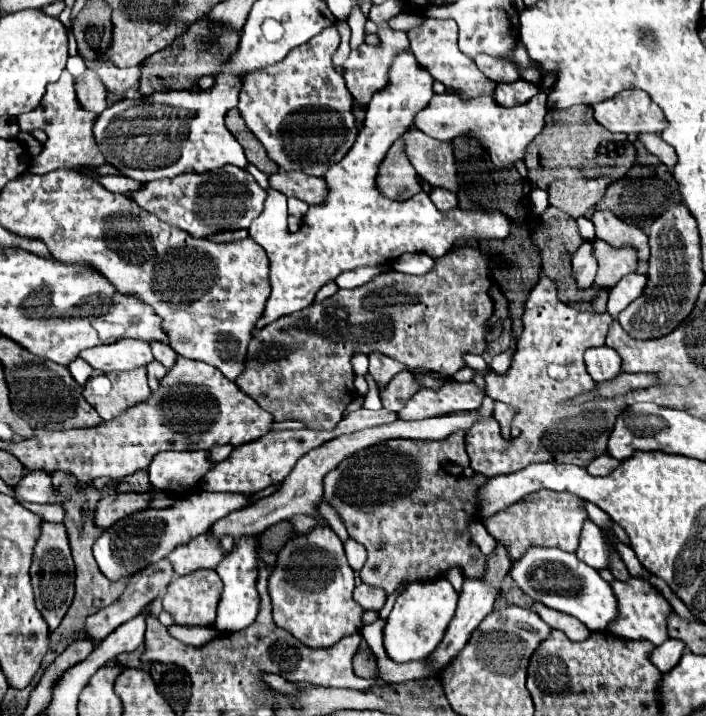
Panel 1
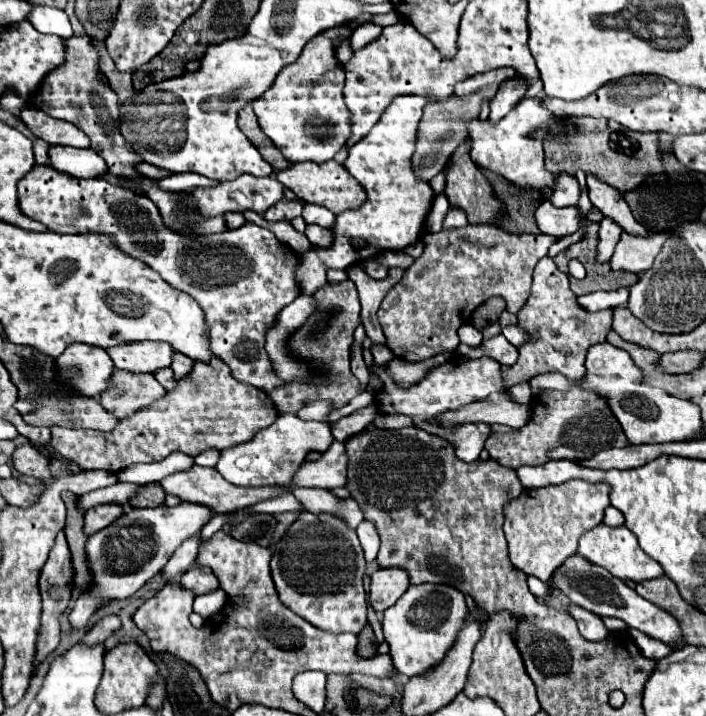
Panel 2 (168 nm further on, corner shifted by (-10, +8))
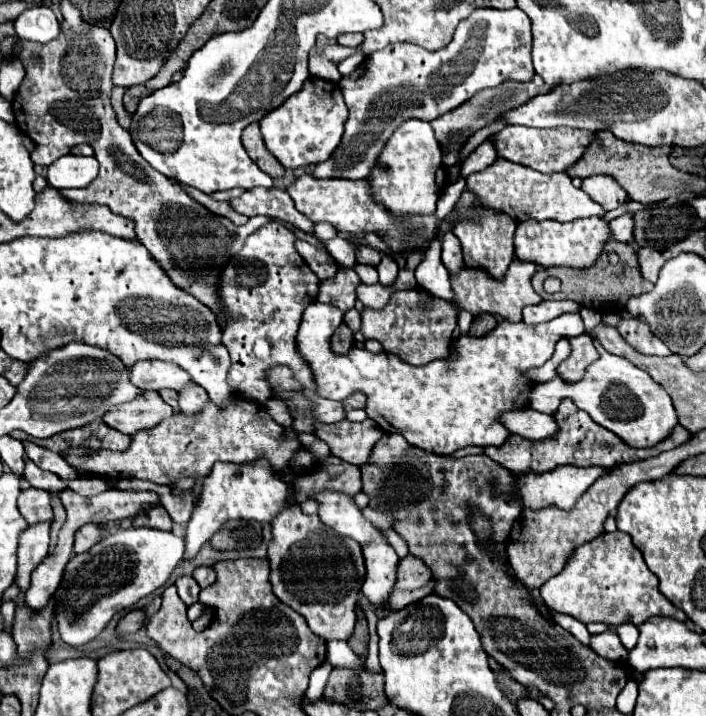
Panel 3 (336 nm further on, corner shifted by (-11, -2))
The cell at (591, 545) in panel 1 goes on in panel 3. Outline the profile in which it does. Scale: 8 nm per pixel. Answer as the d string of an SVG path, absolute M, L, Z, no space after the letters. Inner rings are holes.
M605 532L599 538L575 548L575 554L557 576L549 578L539 588L541 600L563 614L569 614L583 624L605 622L619 626L625 620L633 620L635 626L649 616L671 616L687 622L683 610L675 608L659 590L657 576L647 568L641 550L625 532Z

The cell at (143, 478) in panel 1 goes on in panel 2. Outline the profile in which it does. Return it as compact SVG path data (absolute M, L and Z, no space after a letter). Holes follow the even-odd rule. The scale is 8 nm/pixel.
M146 484L146 488L142 486L140 494L130 502L134 508L156 508L164 504L164 490L158 488L160 484Z

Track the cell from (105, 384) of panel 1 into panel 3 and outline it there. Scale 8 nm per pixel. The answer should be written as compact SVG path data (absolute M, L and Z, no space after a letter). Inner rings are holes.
M149 390L149 398L139 394L135 400L111 406L111 410L103 416L103 422L123 434L135 434L143 428L157 426L163 418L171 416L171 406L163 402L159 392Z

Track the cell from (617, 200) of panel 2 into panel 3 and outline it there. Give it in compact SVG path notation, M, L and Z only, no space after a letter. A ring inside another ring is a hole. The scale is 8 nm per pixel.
M603 174L585 178L581 190L587 192L605 210L615 210L617 206L621 206L627 200L627 192L613 178L607 178Z

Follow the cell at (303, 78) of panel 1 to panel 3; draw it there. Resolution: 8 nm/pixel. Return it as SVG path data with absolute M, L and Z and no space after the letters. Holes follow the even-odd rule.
M313 76L307 78L297 94L291 94L277 110L271 110L259 120L265 146L285 168L315 166L331 158L339 148L345 122L347 106L339 84Z

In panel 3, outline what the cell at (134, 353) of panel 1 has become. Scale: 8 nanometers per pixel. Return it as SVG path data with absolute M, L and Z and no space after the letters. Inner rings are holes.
M141 360L135 362L131 368L131 384L135 384L141 390L181 390L187 382L191 382L189 374L175 366L173 362L163 360Z

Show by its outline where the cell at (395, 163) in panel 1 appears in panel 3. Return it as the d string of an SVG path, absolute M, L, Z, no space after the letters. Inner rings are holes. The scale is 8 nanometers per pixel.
M535 74L535 78L531 82L503 82L499 86L495 86L495 90L483 90L479 94L475 94L475 98L469 98L469 102L463 102L463 106L457 106L455 110L435 118L431 122L433 130L435 130L435 138L441 146L441 154L447 154L447 146L449 146L449 134L455 132L477 132L479 128L497 122L505 112L519 108L521 104L525 104L527 100L531 100L537 94L547 94L547 86L543 86L543 80Z

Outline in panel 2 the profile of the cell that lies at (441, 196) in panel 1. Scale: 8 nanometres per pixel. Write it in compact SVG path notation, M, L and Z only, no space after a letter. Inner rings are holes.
M450 208L446 218L444 218L444 228L462 228L466 226L468 220L466 220L466 214L458 208Z

